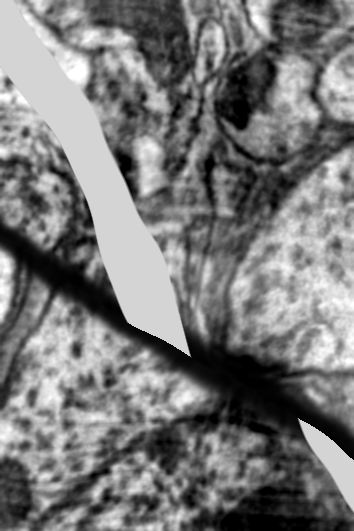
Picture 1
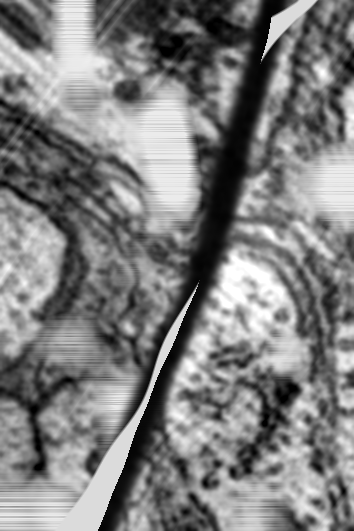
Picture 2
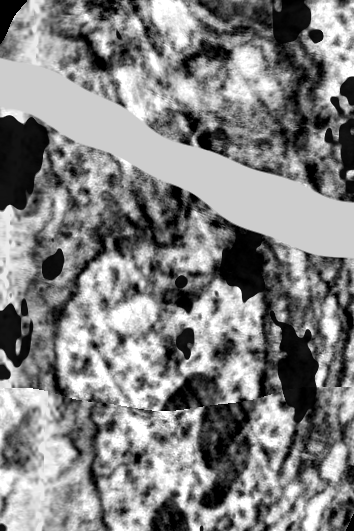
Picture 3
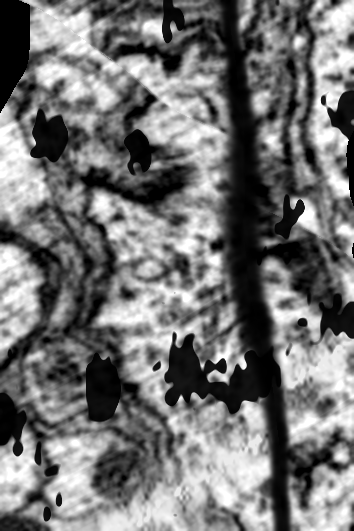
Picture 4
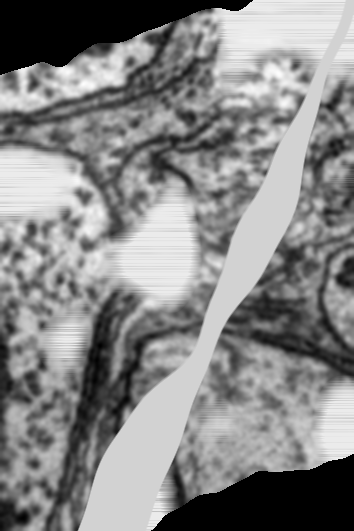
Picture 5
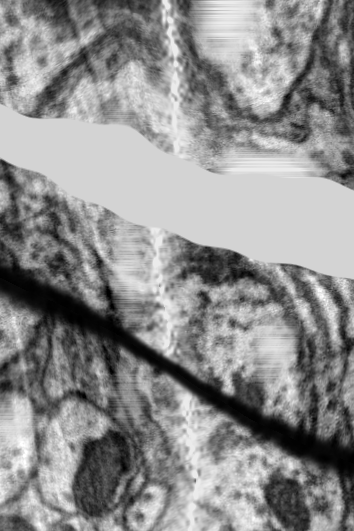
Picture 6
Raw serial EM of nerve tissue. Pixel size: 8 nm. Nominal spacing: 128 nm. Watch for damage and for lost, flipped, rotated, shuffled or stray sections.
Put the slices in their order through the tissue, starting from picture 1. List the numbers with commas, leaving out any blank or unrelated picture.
1, 5, 2, 6, 3, 4

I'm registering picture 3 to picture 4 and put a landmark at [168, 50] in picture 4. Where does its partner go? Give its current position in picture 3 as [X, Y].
[245, 49]

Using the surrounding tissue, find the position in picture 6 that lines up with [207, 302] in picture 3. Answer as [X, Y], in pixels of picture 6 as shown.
[218, 307]

